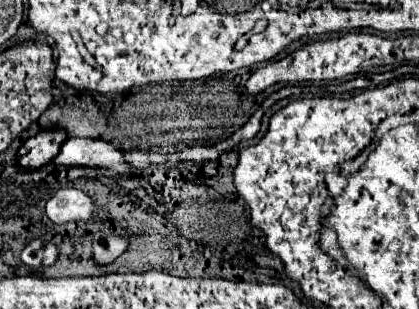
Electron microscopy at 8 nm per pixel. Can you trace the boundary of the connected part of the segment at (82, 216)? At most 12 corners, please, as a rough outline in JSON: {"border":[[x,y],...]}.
{"border":[[62,187],[47,202],[55,224],[89,220],[94,202],[83,191]]}

